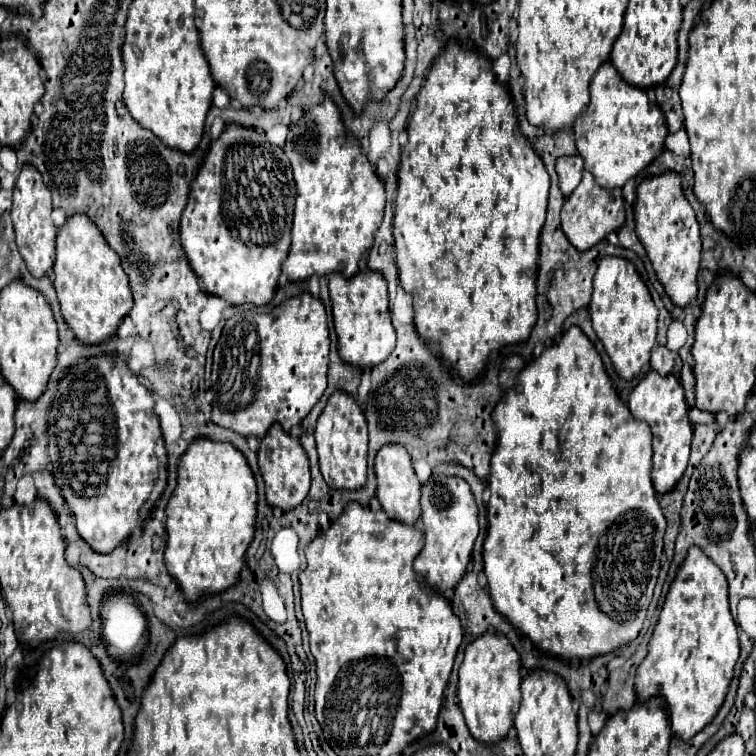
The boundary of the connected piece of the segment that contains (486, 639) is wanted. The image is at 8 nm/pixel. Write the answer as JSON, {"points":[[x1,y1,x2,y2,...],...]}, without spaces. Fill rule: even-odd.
{"points":[[484,633,474,639,464,653,458,671,460,709,470,729,470,735,480,743,498,743,514,725,516,707,520,703,522,665,520,655,500,633]]}

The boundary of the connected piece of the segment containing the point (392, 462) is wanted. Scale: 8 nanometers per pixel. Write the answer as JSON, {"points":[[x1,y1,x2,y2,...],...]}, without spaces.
{"points":[[400,445,382,447,382,451,376,455,374,471,376,471,376,479,378,479,376,497,378,497,384,513,390,519,396,519,400,523,416,525,416,521,422,515,422,511,420,511,420,489,422,489,422,483,418,481,414,469,412,469,412,461,410,461,408,451,404,447,400,447]]}

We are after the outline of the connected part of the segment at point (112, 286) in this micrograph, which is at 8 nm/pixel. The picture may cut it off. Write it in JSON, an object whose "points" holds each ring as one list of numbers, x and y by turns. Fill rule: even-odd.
{"points":[[74,215,66,221,66,225,58,231,56,237,56,263,54,263,54,287,58,293,58,301,62,307,62,315,68,323,68,327,74,331,76,339,84,345,98,345,108,341,116,335,120,321,124,315,130,313,134,299,130,293,128,277,120,265,118,255,104,243,104,235,100,235,100,229,86,217,86,215]]}

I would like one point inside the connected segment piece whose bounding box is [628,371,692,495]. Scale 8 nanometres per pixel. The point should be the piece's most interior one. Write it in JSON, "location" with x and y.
{"location":[660,402]}

